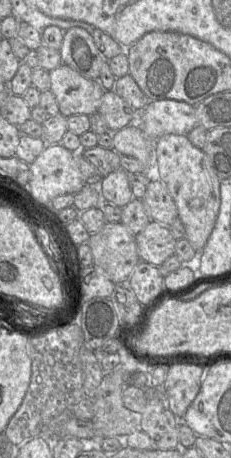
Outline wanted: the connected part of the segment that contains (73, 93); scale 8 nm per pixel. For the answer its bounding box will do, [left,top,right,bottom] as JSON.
[50,63,105,117]

